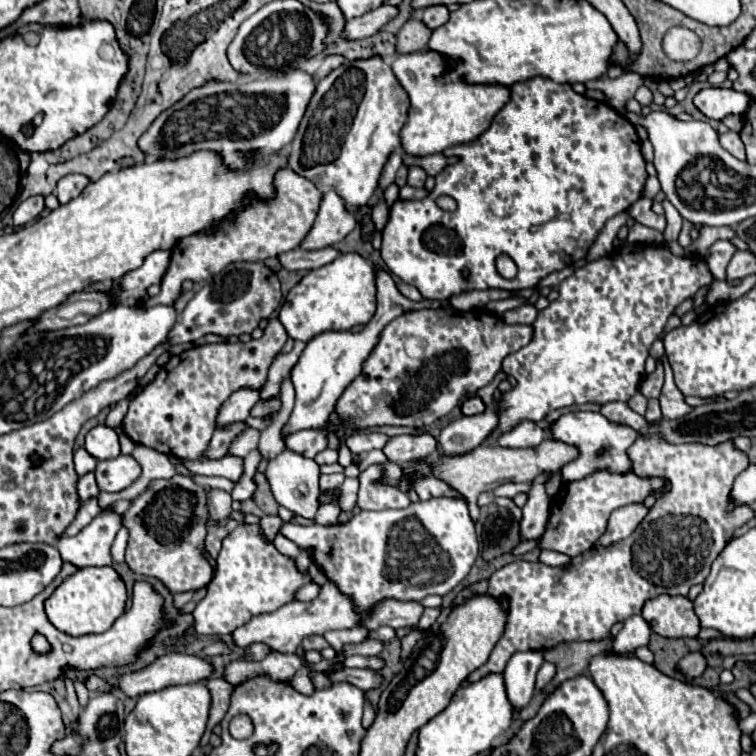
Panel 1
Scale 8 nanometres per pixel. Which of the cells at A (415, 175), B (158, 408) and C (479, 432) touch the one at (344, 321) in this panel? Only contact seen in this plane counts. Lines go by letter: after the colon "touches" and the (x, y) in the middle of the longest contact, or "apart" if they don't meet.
A: apart
B: touches (284, 327)
C: apart

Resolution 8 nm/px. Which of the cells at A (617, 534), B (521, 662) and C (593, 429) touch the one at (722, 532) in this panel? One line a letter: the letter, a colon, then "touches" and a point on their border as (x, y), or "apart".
A: touches (626, 537)
B: touches (519, 651)
C: touches (627, 425)

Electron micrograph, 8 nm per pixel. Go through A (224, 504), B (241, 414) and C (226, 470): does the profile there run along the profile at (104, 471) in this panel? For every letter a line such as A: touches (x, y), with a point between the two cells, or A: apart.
A: apart
B: apart
C: apart

